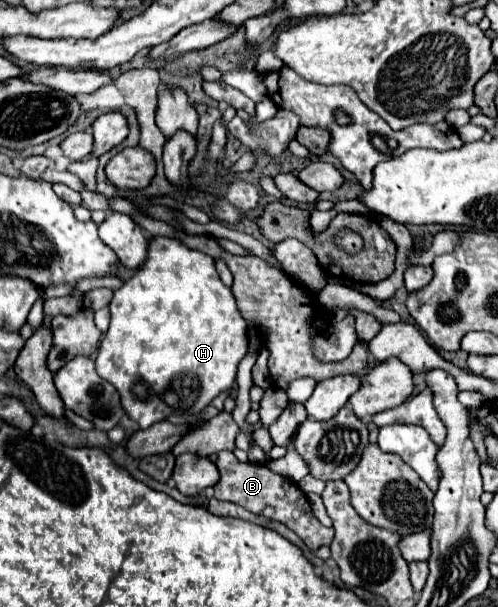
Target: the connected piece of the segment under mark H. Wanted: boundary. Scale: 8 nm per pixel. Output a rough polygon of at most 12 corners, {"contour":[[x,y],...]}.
{"contour":[[171,237],[113,291],[97,373],[141,429],[231,391],[247,321]]}

